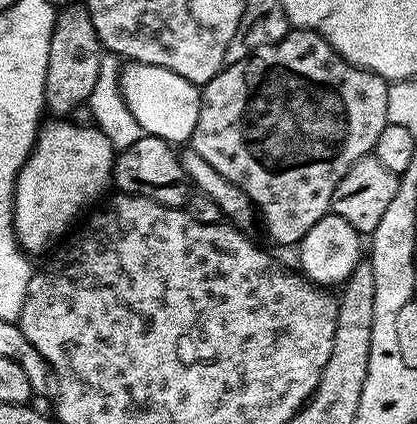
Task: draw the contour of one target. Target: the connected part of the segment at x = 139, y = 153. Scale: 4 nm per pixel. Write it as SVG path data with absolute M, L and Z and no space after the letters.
M141 134L140 139L134 141L134 145L130 145L125 151L115 156L112 165L112 183L117 192L126 195L141 195L167 207L183 208L190 194L190 184L173 144L146 134Z

